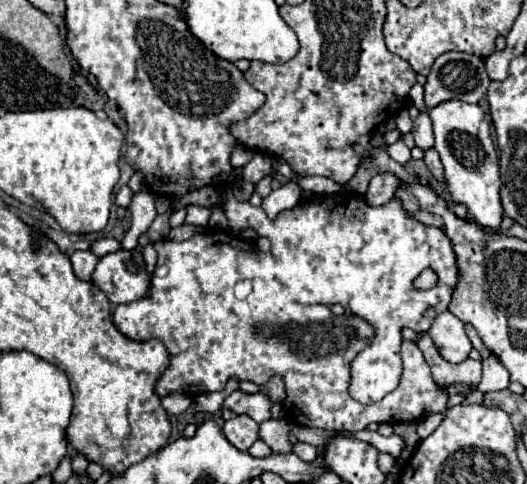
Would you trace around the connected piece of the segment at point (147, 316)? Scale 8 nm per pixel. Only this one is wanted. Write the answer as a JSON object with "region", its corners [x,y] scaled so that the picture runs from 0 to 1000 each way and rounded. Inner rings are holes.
{"region":[[[393,477],[372,483],[364,488],[361,496],[349,496],[349,500],[304,496],[304,500],[292,500],[292,512],[296,512],[296,521],[300,521],[300,541],[296,541],[292,566],[288,566],[288,574],[285,574],[285,612],[273,616],[273,620],[243,624],[243,628],[235,628],[235,632],[231,632],[231,628],[220,632],[213,657],[216,657],[216,669],[224,674],[224,682],[228,682],[235,694],[250,698],[250,702],[304,698],[304,702],[315,711],[315,719],[319,719],[319,727],[323,727],[323,756],[319,756],[319,764],[307,773],[307,781],[304,781],[300,793],[296,793],[300,818],[319,818],[323,810],[349,810],[349,814],[357,814],[357,818],[376,818],[376,814],[391,814],[391,810],[414,810],[414,806],[421,806],[421,802],[429,798],[429,789],[436,785],[436,777],[452,777],[455,789],[459,789],[459,785],[474,785],[474,789],[482,789],[482,793],[493,798],[493,793],[501,793],[505,785],[512,785],[520,773],[531,773],[531,777],[539,781],[539,789],[543,789],[543,818],[546,818],[546,855],[543,855],[543,868],[562,872],[562,876],[573,876],[573,880],[588,880],[588,884],[626,884],[626,888],[664,888],[664,893],[679,893],[679,888],[691,888],[698,876],[725,876],[725,872],[732,872],[732,876],[789,872],[789,868],[797,868],[797,864],[805,860],[805,851],[808,851],[808,860],[812,860],[812,855],[824,855],[824,851],[839,851],[839,855],[843,855],[843,851],[850,847],[850,806],[846,806],[846,802],[835,802],[835,798],[820,785],[820,773],[816,773],[816,760],[812,760],[812,752],[808,752],[808,744],[805,744],[805,731],[797,727],[797,719],[789,715],[789,707],[778,707],[778,702],[767,702],[767,707],[763,707],[763,727],[759,727],[759,731],[763,731],[767,764],[763,764],[763,785],[759,785],[755,802],[744,806],[740,814],[732,814],[721,831],[710,831],[710,835],[698,835],[698,839],[676,831],[676,826],[664,818],[664,810],[660,810],[660,798],[664,798],[664,748],[668,748],[702,707],[706,707],[710,678],[706,678],[694,661],[687,661],[687,657],[679,657],[679,653],[672,653],[672,649],[634,653],[634,649],[626,645],[622,632],[577,632],[577,628],[562,628],[562,624],[550,624],[550,620],[543,620],[539,612],[531,612],[531,583],[528,583],[516,566],[505,566],[505,558],[512,558],[512,562],[520,558],[524,537],[520,537],[520,529],[516,529],[512,521],[509,521],[509,525],[493,521],[490,508],[486,508],[486,500],[478,500],[478,496],[467,496],[467,500],[463,500],[455,492],[433,486],[427,477]],[[459,579],[471,579],[474,591],[478,591],[478,603],[474,603],[471,616],[448,616],[448,607],[444,607],[448,587],[459,583]]]}

